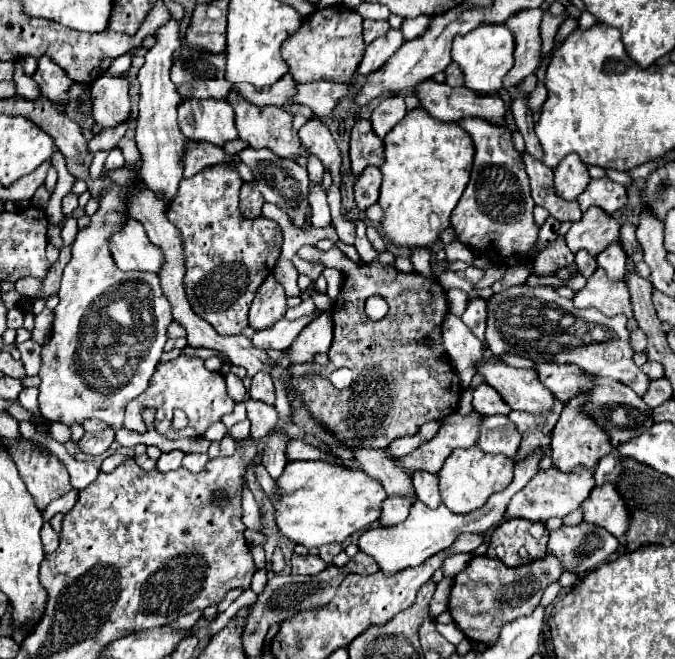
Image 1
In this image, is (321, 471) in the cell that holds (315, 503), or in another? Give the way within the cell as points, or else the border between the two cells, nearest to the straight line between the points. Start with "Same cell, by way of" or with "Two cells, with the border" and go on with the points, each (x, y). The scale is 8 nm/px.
Same cell, by way of (320, 487)

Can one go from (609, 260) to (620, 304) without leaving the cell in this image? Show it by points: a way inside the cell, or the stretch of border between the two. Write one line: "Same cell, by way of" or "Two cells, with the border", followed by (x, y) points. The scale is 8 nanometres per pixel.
Two cells, with the border (599, 267), (603, 268), (607, 272), (608, 278), (610, 280), (626, 279)

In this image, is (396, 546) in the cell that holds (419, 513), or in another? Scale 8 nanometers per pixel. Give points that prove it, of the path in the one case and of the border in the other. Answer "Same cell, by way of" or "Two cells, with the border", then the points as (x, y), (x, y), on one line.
Same cell, by way of (415, 533)

